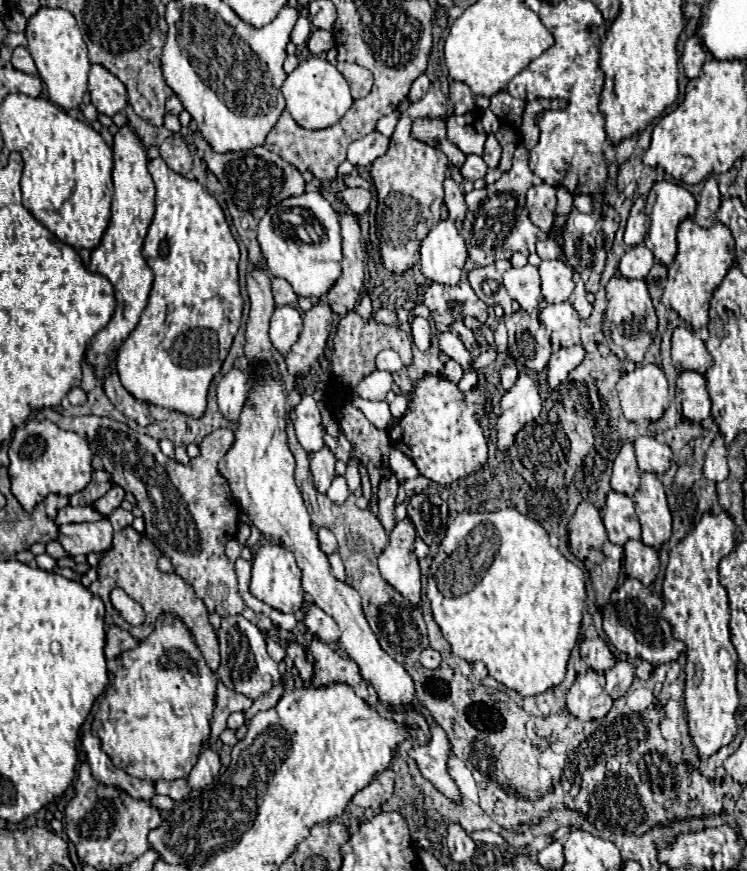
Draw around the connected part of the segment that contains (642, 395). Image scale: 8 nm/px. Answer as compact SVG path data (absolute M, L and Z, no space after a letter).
M642 365L624 373L618 395L628 421L658 421L668 409L668 381L660 367Z

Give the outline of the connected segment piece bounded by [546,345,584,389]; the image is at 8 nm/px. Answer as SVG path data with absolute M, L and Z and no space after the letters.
M574 345L574 347L564 347L552 353L550 363L548 363L548 385L550 389L556 389L566 377L568 373L580 365L580 361L584 359L584 349L582 345Z

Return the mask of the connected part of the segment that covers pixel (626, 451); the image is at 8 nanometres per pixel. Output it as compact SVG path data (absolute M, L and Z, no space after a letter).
M624 443L616 461L614 461L614 473L612 473L612 491L634 495L634 491L640 485L640 471L634 457L632 443Z

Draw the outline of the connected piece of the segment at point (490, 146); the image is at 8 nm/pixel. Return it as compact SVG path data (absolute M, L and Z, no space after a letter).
M490 133L488 139L486 139L486 145L484 145L484 155L482 155L484 161L486 161L486 165L488 167L496 167L498 161L500 161L500 153L502 153L502 147L500 147L496 135Z

